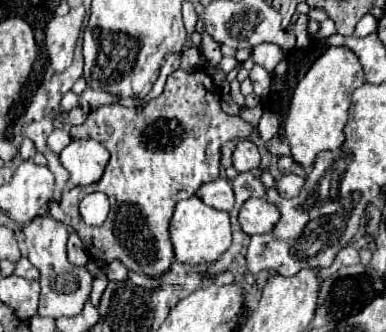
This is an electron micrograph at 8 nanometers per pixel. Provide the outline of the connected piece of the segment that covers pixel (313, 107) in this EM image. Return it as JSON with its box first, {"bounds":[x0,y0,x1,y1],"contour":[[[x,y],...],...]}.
{"bounds":[284,46,364,170],"contour":[[[328,46],[326,52],[312,64],[306,76],[298,82],[288,116],[284,122],[284,134],[292,148],[292,158],[306,170],[312,168],[314,158],[322,150],[338,150],[344,142],[344,124],[348,120],[350,98],[356,88],[364,84],[362,64],[346,46]]]}

